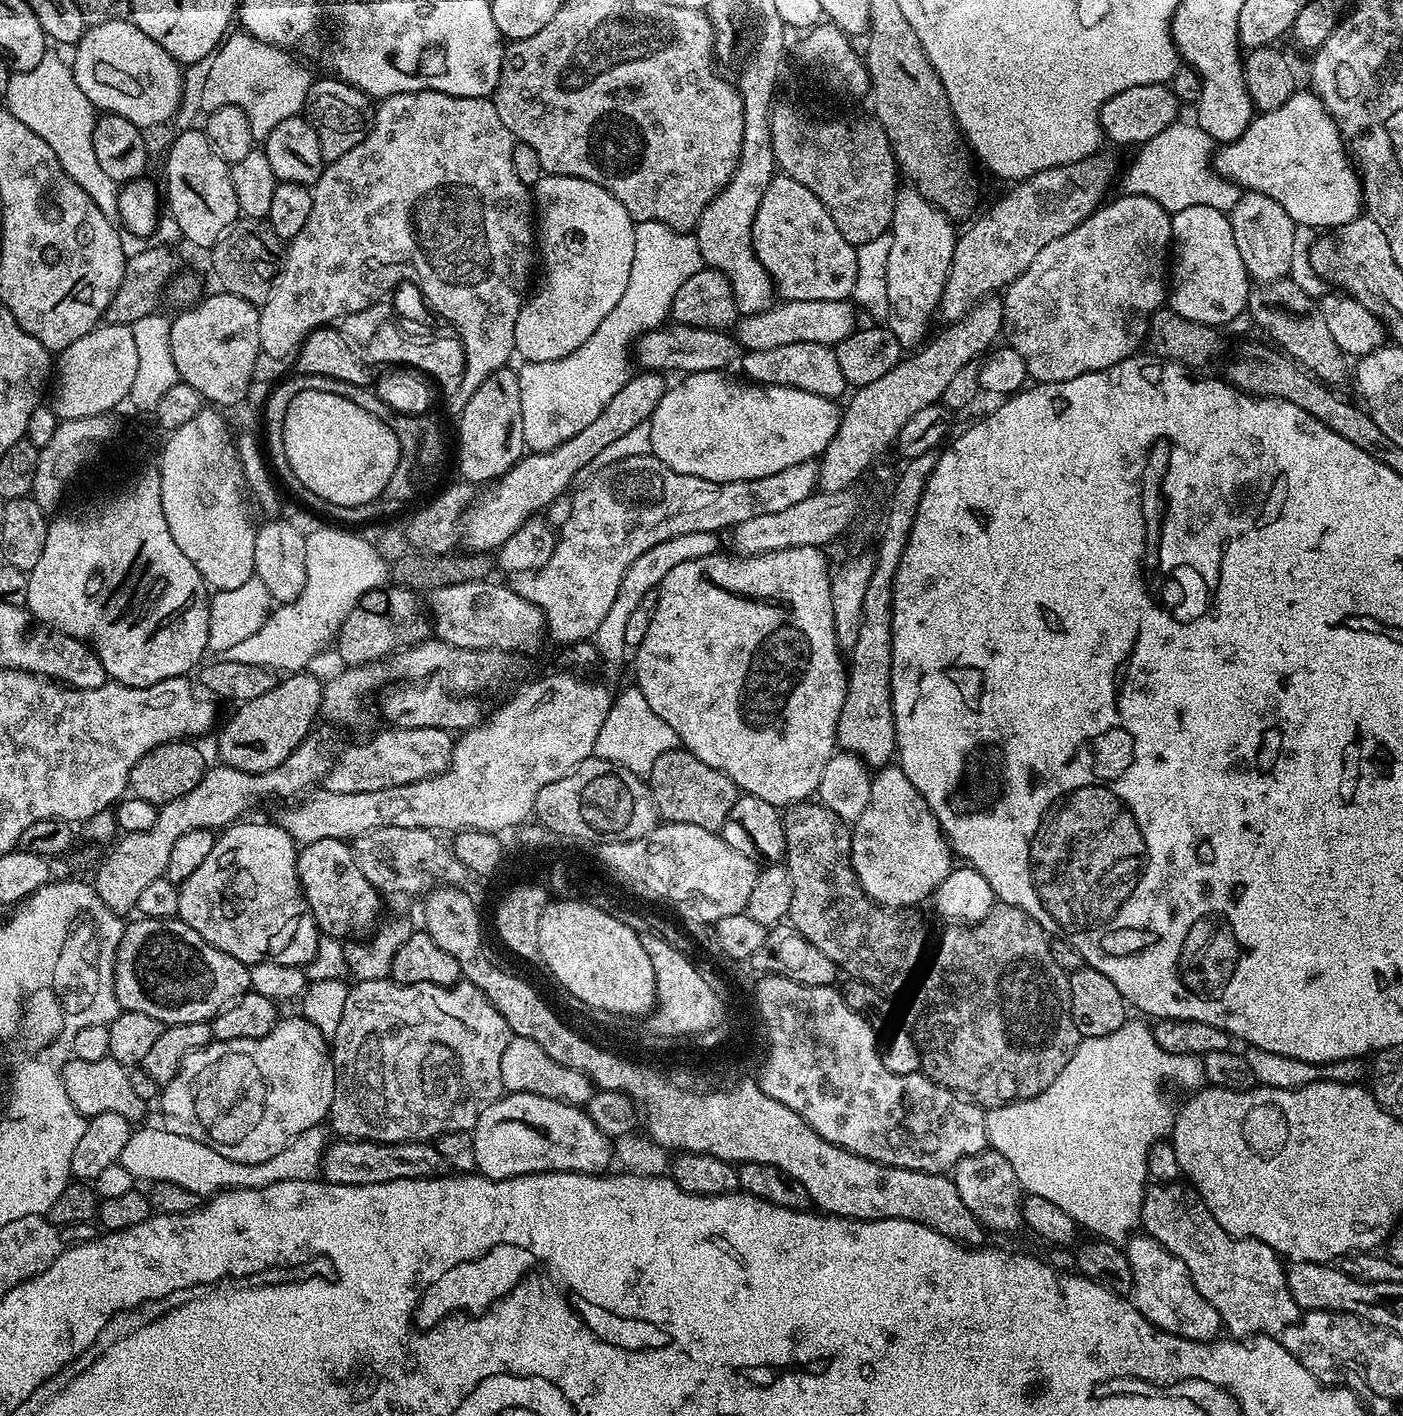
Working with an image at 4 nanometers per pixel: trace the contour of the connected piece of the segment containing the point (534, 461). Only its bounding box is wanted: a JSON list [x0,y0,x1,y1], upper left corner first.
[459,370,666,553]

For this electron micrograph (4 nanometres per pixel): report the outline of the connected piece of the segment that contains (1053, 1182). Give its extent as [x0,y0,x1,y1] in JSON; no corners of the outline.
[984,1019,1205,1242]

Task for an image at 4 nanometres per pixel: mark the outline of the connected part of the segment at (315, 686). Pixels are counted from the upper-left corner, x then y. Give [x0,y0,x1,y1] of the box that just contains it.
[218,672,323,773]

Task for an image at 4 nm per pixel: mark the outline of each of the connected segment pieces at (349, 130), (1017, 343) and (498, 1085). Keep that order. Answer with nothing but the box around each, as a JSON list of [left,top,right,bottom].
[[303,79,376,162],[1002,194,1172,384],[327,978,510,1144]]

